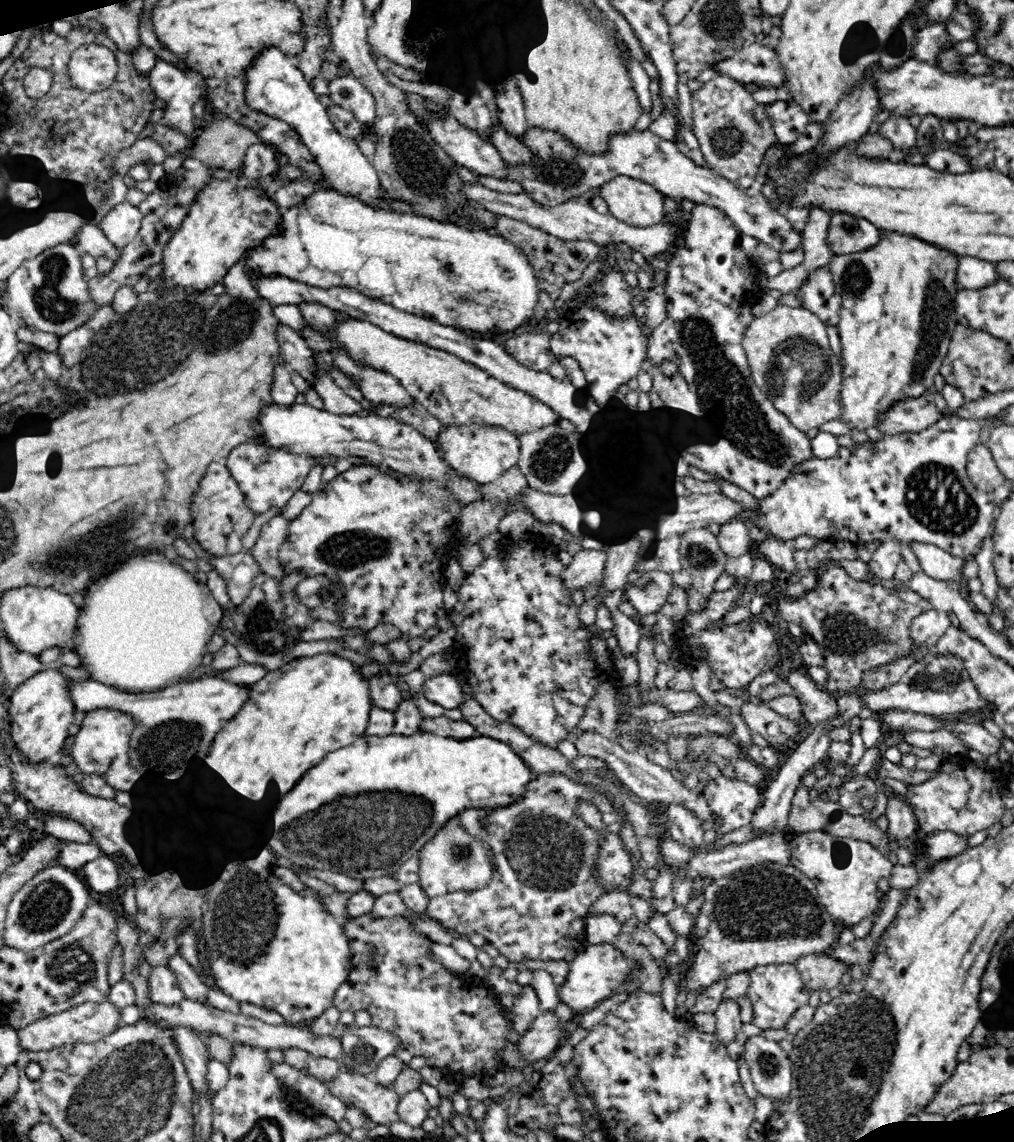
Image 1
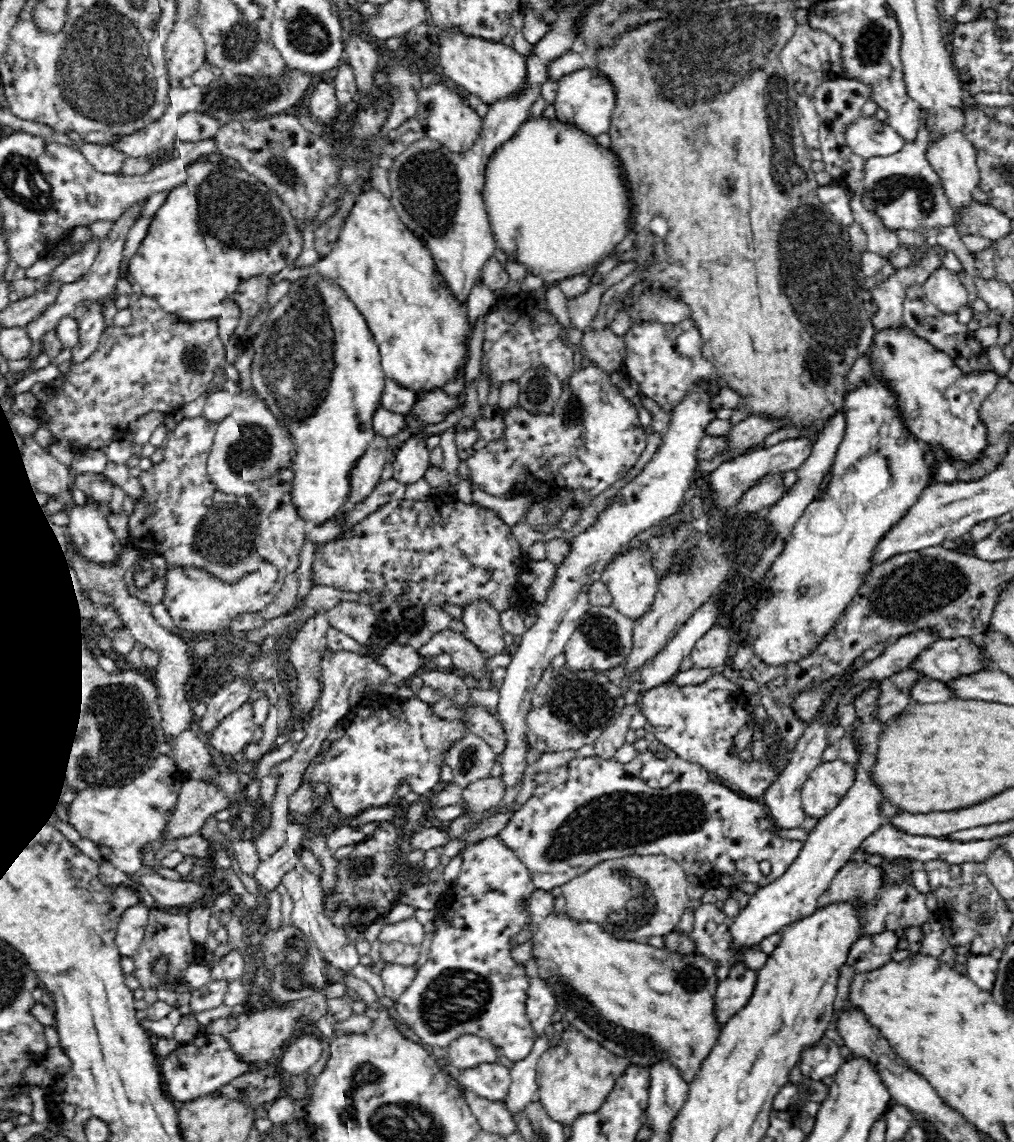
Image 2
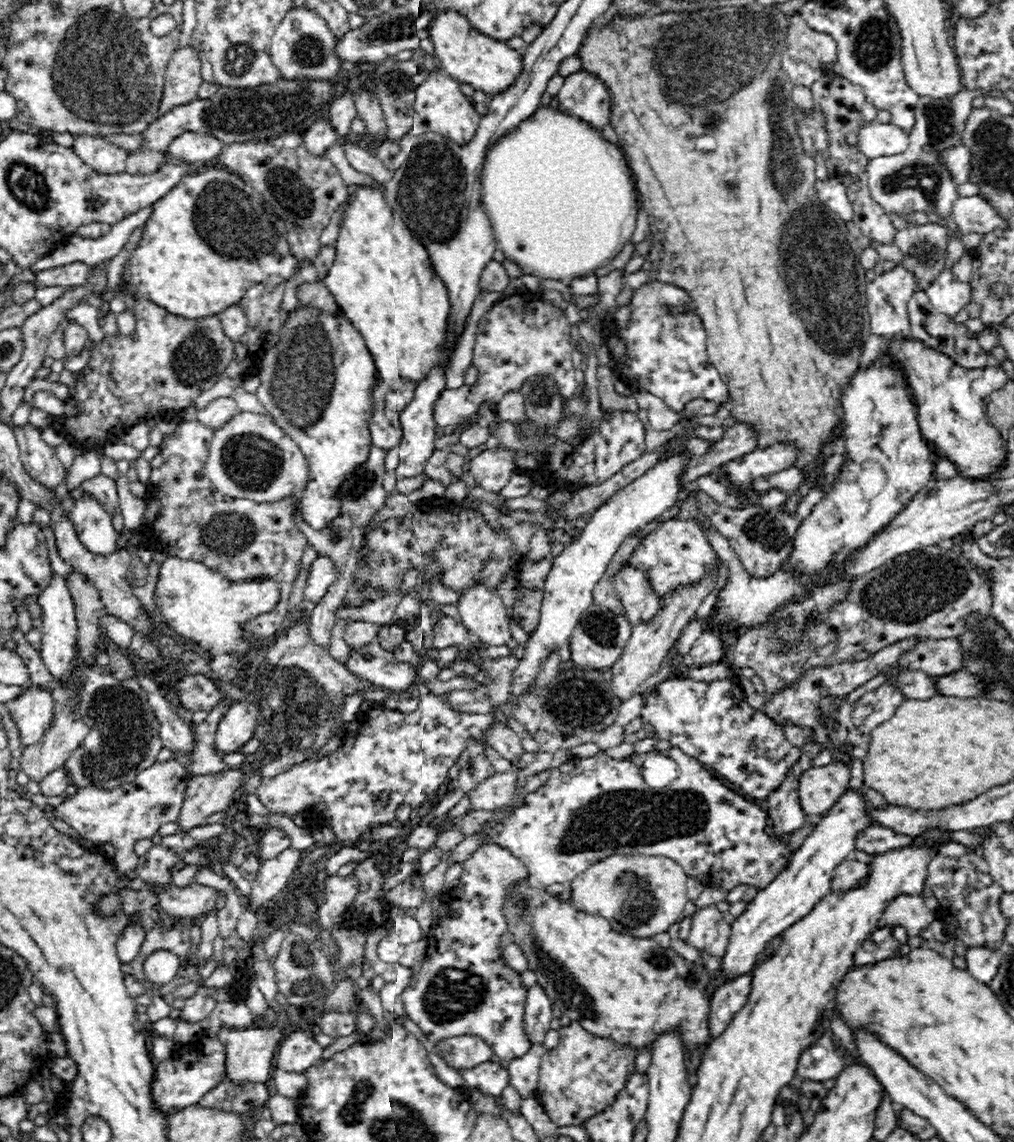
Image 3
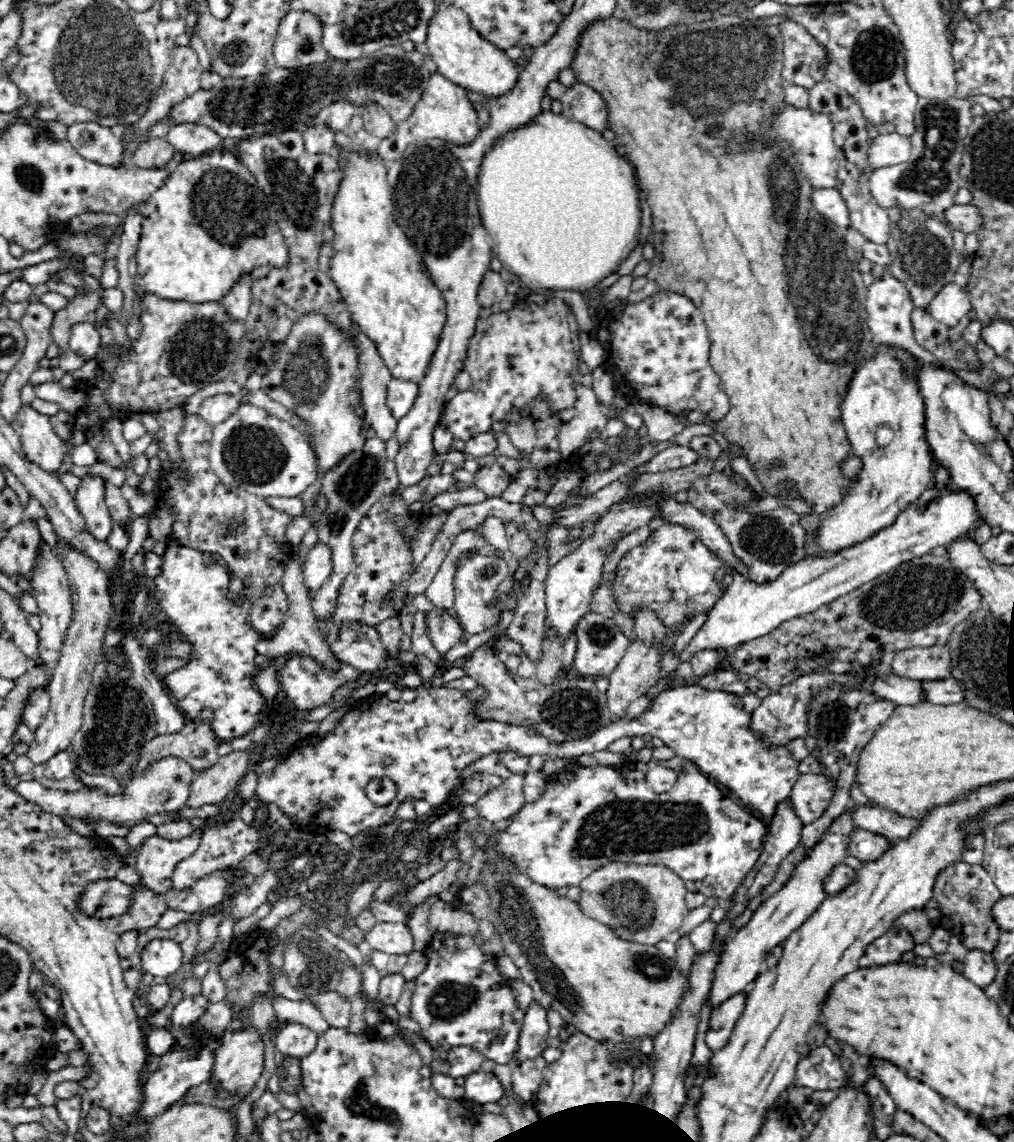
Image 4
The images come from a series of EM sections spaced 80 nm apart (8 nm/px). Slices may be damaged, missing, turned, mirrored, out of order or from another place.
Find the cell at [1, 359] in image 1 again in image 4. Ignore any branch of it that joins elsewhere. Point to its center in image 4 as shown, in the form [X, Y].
[888, 150]

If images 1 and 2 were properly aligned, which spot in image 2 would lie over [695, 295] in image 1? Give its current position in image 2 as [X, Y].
[721, 820]

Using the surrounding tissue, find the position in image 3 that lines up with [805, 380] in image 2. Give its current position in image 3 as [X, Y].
[806, 378]

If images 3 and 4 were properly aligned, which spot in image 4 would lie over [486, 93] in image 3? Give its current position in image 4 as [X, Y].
[486, 102]

